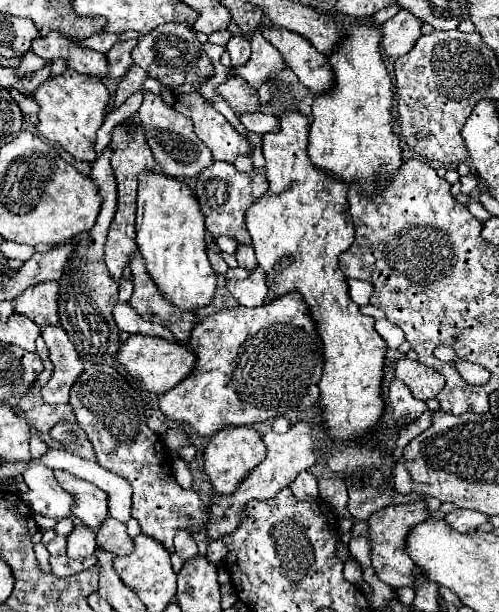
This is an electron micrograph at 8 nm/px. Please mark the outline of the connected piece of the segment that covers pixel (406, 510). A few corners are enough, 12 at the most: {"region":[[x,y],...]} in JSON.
{"region":[[425,503],[391,505],[369,519],[371,561],[391,589],[417,585],[405,553]]}

